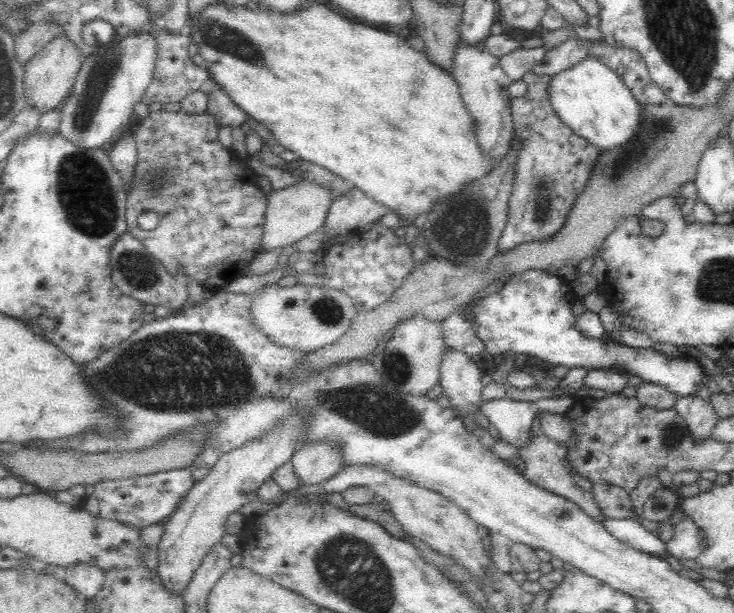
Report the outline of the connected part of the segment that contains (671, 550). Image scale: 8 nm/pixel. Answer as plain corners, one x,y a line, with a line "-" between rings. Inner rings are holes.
687,516
673,524
674,535
667,542
667,552
676,558
694,560
703,550
698,525

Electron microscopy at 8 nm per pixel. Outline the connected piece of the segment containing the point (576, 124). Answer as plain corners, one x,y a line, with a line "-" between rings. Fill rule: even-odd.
594,57
574,64
572,68
552,75
548,82
550,104
574,133
592,143
601,152
617,152
630,144
630,138
642,124
642,103
639,103
628,86
608,65

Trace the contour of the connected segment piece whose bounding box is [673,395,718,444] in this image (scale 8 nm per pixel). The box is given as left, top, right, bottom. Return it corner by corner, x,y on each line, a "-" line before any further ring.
678,397
673,407
687,423
687,431
692,435
695,444
700,444
711,437
717,417
710,407
710,402
701,397

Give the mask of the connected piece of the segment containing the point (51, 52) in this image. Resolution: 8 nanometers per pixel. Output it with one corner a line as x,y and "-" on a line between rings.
65,33
54,36
44,48
37,52
26,64
23,72
24,92
27,106
33,106
40,115
51,109
58,109
70,96
72,86
81,68
83,55

